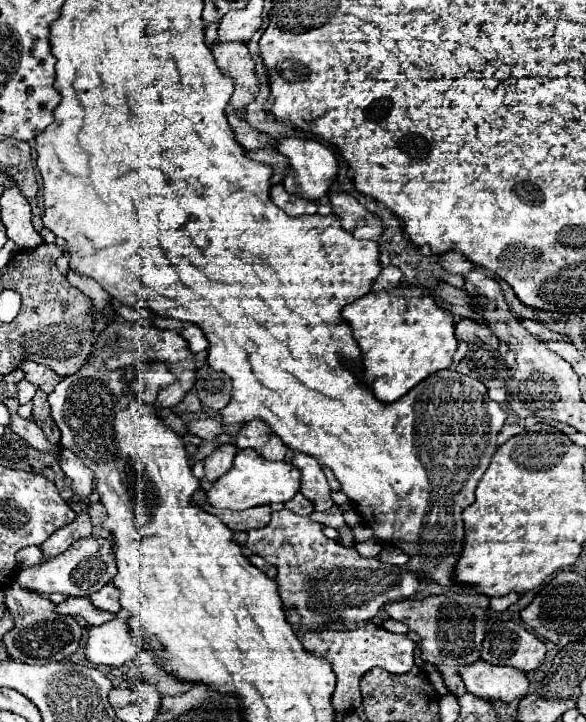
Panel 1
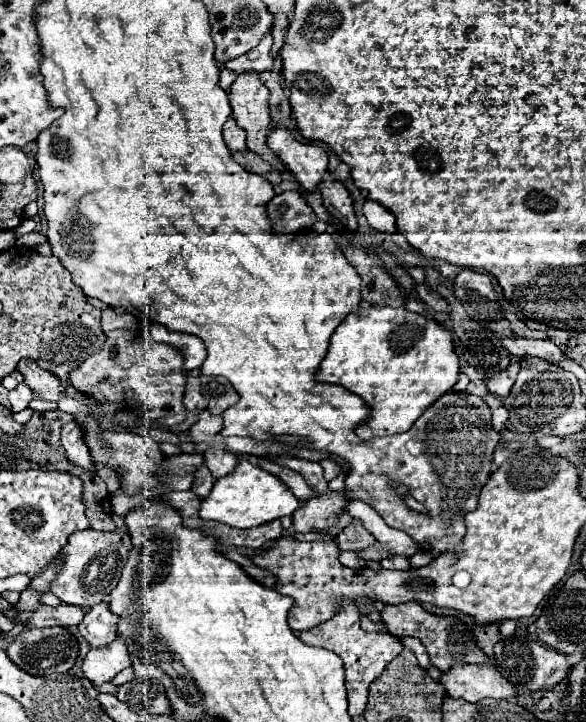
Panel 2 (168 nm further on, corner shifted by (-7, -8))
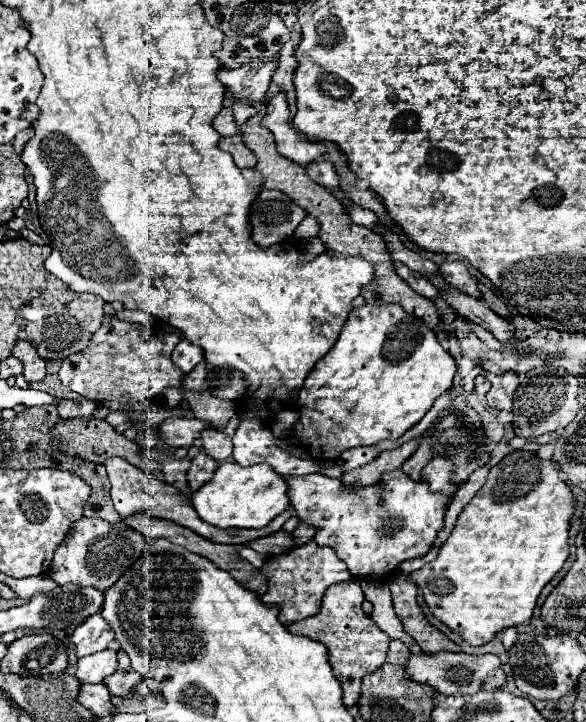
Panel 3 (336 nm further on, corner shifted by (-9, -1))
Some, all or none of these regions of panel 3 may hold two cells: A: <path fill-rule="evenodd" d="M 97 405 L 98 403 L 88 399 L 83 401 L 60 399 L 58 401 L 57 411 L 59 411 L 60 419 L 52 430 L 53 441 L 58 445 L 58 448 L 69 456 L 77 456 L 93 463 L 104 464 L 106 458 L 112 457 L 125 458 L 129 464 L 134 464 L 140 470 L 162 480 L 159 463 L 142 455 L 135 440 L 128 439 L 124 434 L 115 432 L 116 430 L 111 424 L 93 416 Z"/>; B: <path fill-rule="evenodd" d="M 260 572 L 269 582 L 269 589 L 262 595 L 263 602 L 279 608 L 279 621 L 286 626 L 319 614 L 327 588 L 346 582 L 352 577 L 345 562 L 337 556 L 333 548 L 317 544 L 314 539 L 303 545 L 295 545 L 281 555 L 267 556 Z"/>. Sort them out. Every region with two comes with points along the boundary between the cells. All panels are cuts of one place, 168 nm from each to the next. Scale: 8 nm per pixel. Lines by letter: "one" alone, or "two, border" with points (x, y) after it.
A: two, border (93, 417), (76, 418), (60, 419)
B: one

